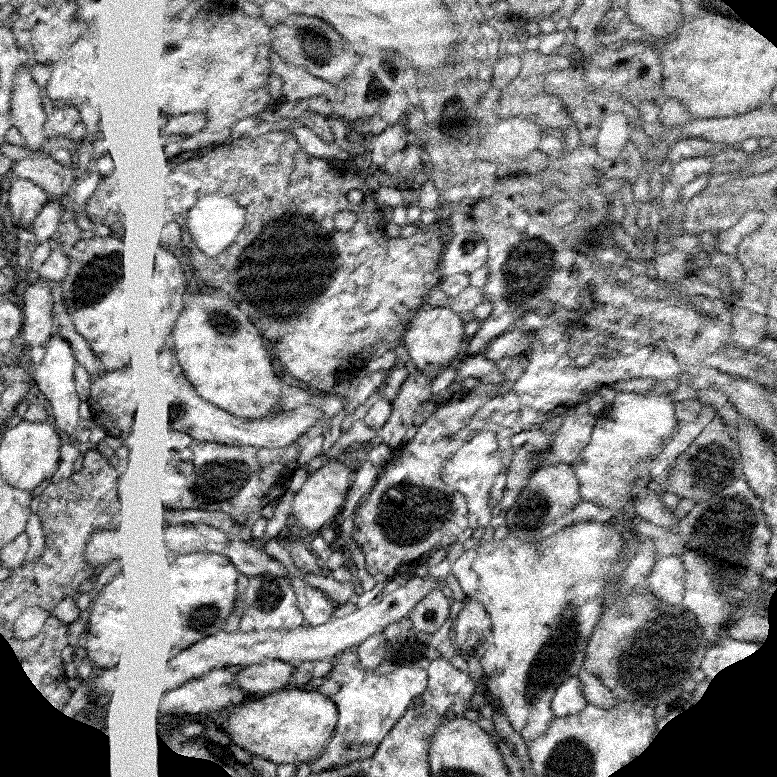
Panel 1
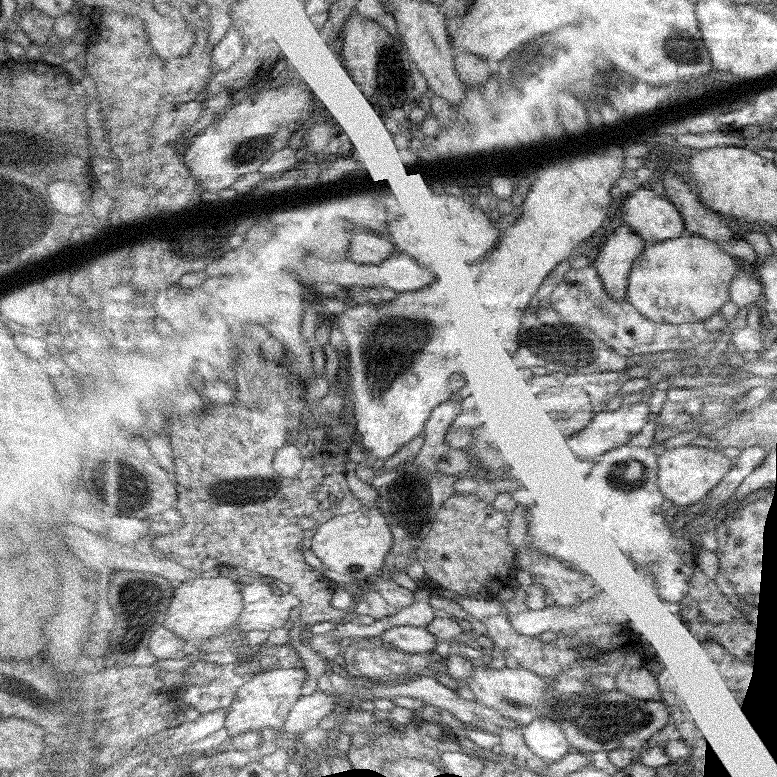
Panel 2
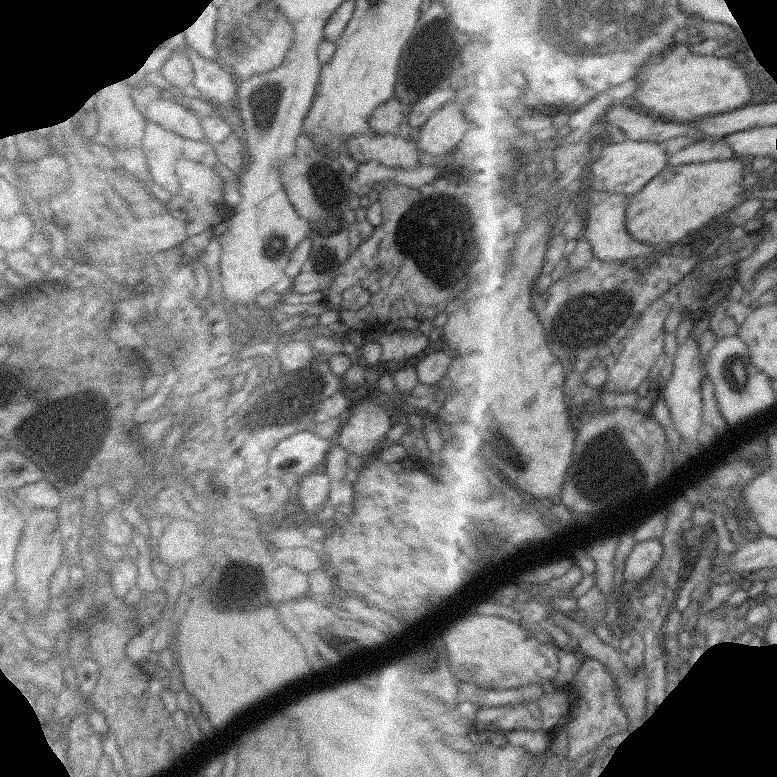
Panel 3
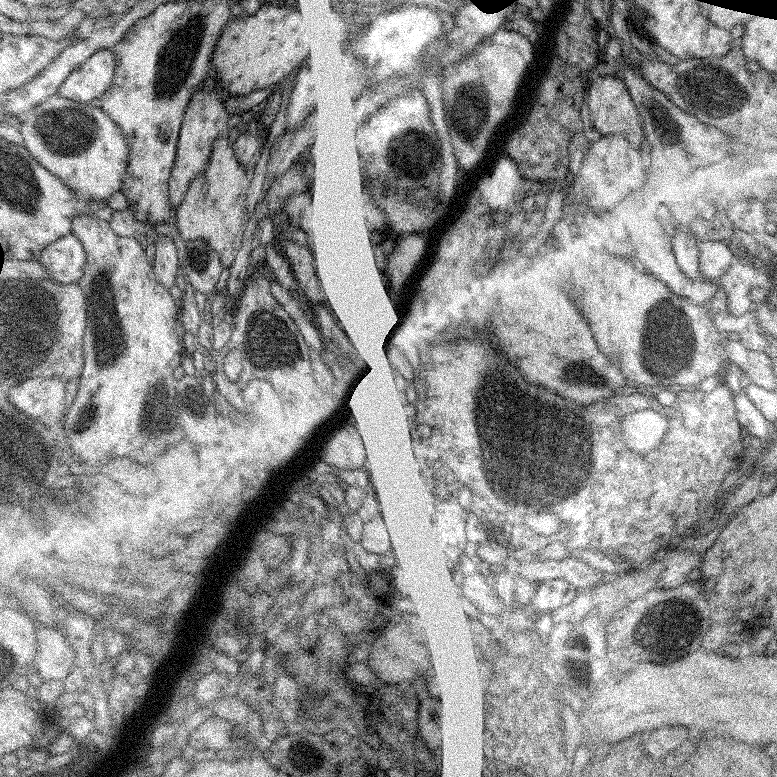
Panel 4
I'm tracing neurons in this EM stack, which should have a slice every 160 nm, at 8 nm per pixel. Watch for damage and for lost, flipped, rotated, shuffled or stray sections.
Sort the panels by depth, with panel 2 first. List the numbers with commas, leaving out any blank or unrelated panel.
2, 3, 1, 4

